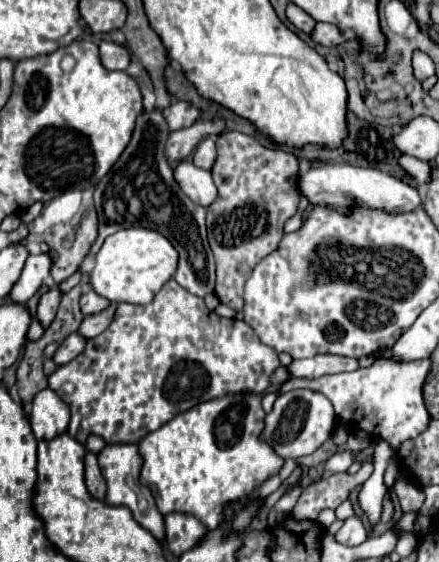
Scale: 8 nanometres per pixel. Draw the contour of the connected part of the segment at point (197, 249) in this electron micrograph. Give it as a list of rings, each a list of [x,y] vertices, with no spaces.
[[[160,108],[150,112],[142,112],[136,118],[136,128],[132,138],[118,158],[118,162],[110,168],[108,178],[102,178],[94,190],[94,204],[98,212],[98,238],[90,248],[88,258],[100,250],[106,236],[130,228],[150,228],[166,236],[172,246],[178,250],[178,268],[176,268],[176,282],[196,296],[206,296],[214,292],[214,256],[208,246],[206,238],[206,208],[192,202],[176,184],[172,176],[172,164],[166,158],[166,140],[170,136],[168,122]]]

